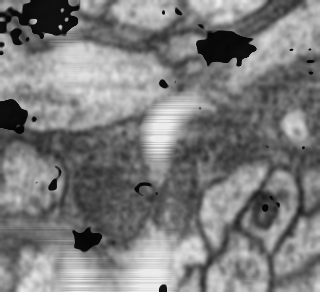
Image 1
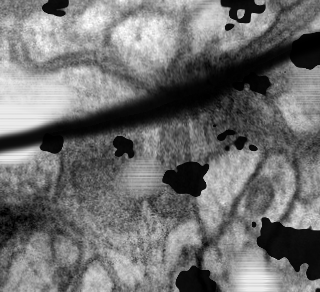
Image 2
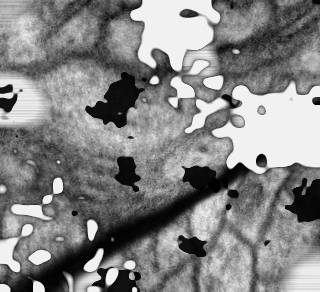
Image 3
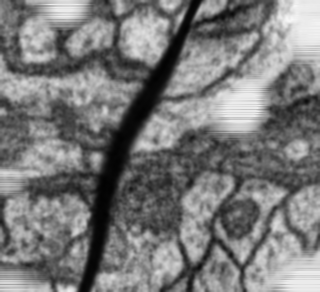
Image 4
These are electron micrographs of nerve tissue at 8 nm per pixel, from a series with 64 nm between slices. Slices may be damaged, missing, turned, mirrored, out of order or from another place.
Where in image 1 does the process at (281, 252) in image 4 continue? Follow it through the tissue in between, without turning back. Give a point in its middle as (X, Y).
(319, 232)

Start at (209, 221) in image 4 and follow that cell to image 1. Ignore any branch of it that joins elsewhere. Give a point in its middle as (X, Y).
(221, 205)

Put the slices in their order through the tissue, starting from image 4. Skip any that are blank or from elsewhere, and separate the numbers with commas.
4, 3, 2, 1

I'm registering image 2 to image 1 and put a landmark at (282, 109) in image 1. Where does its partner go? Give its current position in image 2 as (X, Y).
(277, 86)

